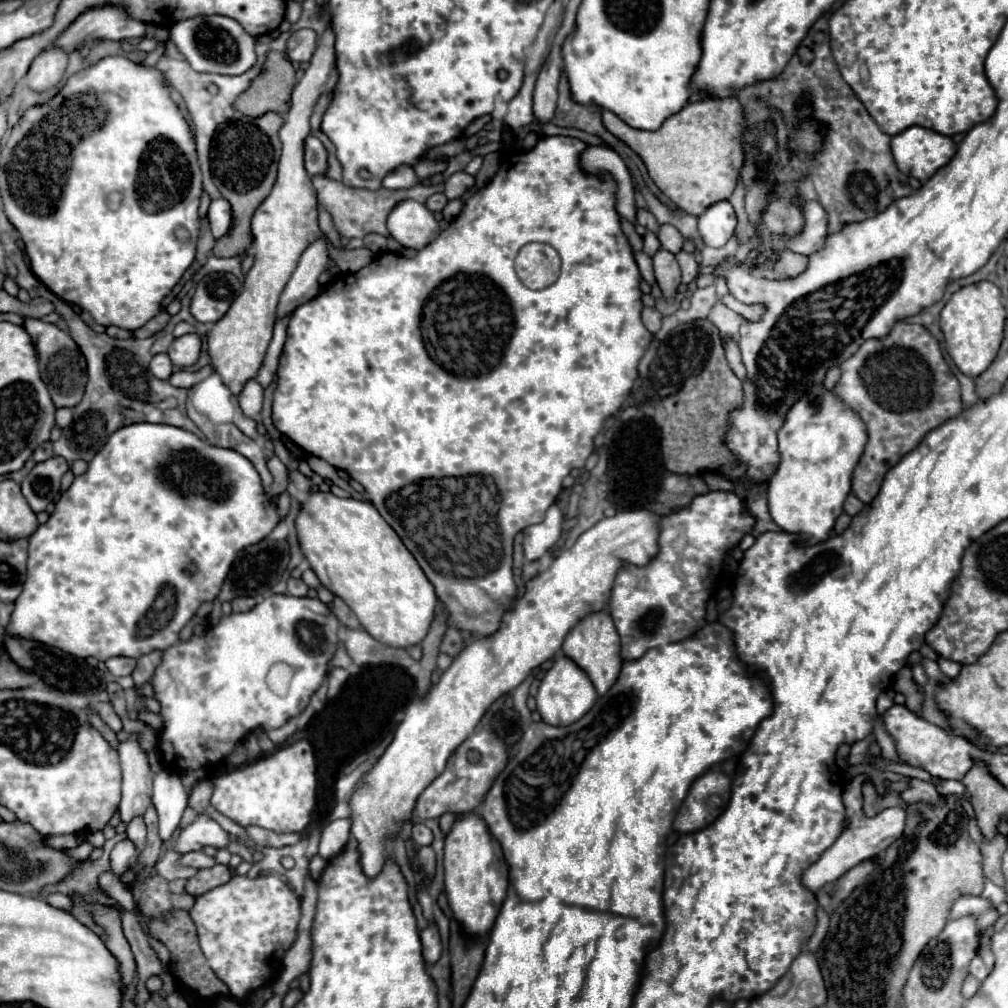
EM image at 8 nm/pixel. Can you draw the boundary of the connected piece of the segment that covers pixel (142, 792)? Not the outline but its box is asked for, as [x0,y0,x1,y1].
[118,737,152,823]

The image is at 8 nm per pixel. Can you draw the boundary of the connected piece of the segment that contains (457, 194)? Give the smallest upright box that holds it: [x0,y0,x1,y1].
[444,171,474,199]

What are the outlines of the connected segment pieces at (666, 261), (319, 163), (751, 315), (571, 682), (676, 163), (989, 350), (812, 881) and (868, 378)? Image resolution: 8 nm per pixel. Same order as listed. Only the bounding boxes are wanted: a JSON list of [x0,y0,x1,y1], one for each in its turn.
[[652,249,682,301],[304,135,326,175],[722,295,766,321],[536,657,596,725],[602,97,746,217],[940,281,1006,377],[802,775,906,893],[834,321,962,503]]

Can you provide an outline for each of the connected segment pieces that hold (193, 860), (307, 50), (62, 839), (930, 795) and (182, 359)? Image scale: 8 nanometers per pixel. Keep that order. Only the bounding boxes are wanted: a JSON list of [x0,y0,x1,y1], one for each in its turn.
[[180,851,216,869],[286,29,316,61],[46,835,84,850],[902,779,942,803],[168,333,202,367]]

